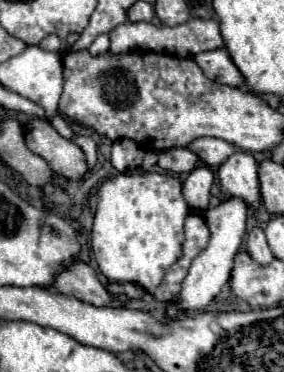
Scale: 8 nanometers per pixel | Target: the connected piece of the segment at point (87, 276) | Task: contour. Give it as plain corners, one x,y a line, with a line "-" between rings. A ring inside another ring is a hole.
74,263
68,271
64,271
54,287
64,295
74,295
76,299
96,305
96,307
120,307
122,303
112,297
96,277
96,271
86,263

